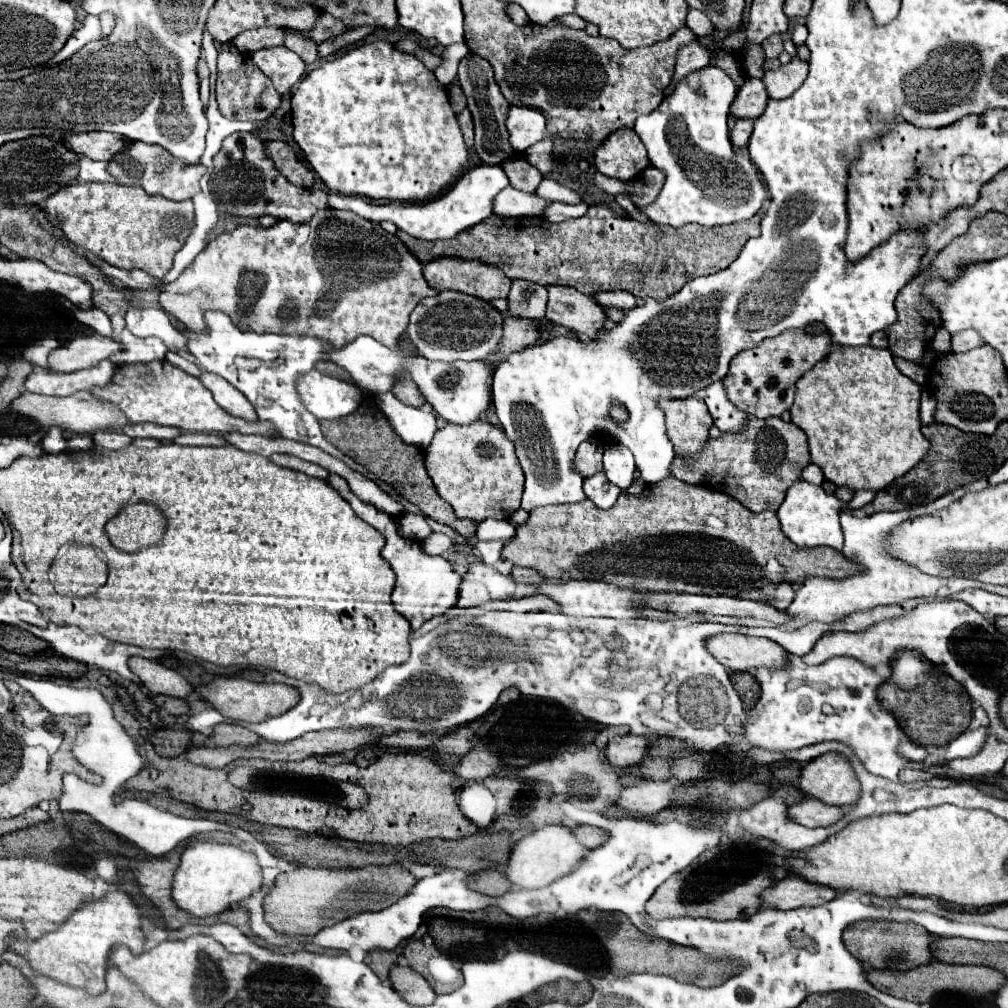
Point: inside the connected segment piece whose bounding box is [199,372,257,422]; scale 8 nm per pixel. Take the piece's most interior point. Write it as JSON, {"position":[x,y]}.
{"position":[228,397]}

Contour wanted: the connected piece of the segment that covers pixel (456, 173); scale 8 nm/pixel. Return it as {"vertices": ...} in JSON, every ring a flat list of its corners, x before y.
{"vertices":[[379,40,373,44,363,44,359,48,353,48,349,52,345,52,343,56,335,58,335,60,325,60,319,68,311,70,299,84,297,92,291,98,291,118,293,118,293,138,299,144,299,148,305,152,307,160,311,162,313,170,319,174,319,178,335,192,343,192,343,194,363,194,367,198,373,200,401,200,401,202,425,202,435,198,437,194,443,194,447,188,451,188,455,184,455,180,467,172,463,170,469,162,469,154,467,154,467,146,463,142,463,134,457,122,457,116,449,104,447,98,447,88,443,88,437,80,435,74,431,70,427,70,423,66,421,60,417,60,415,56,397,50,391,42,387,40]]}

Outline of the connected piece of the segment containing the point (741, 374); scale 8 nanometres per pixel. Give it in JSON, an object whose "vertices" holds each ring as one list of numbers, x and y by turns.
{"vertices":[[805,330,783,332,771,340,765,340,761,346,741,352,731,360,729,372,723,378,727,398,739,410,751,416,757,418,781,416,793,404,795,390,797,390,795,382,807,370,811,370,819,360,823,360,829,354,829,348,831,348,831,340,827,340,827,334,809,336,805,334]]}

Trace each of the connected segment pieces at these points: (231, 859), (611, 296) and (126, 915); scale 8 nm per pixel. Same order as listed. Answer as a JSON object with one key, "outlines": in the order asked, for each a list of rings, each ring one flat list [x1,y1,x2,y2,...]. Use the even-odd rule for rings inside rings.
{"outlines":[[[193,842,181,854,181,864,175,870,173,878,171,898,181,910,197,918,207,918,227,910,235,902,249,898,251,892,259,888,261,888,261,868,251,852,245,852,239,846,231,844]],[[599,292,595,294,595,300,603,306,603,308,619,308,619,310,629,310,639,306,639,298,627,294,627,292]],[[115,890,107,894,105,898,99,898,95,902,87,902,83,908,71,914,71,918,61,924,57,930,41,936,39,940,31,942,19,942,15,938,7,940,7,948,15,954,23,956,31,970,53,978,61,984,67,984,71,988,81,988,89,992,91,996,103,992,105,988,105,972,107,972,107,960,109,950,115,944,127,946,133,954,139,954,143,950,145,938,141,932,141,916,137,912,137,906,131,902,127,894,121,890]]]}

